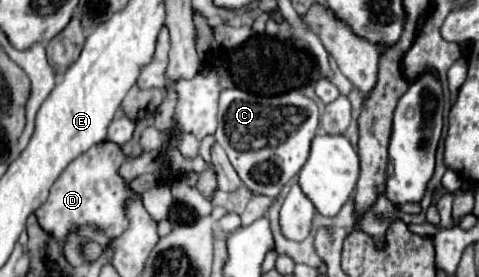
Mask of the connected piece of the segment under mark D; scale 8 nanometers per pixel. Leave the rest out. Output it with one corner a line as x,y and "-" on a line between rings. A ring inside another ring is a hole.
104,140
98,146
92,146
86,154
78,156
54,182
46,204
42,204
34,214
46,234
54,234
62,246
66,244
68,234
78,234
80,228
88,226
108,240
118,238
126,230
126,202
138,198
130,184
120,176
118,168
126,162
126,154
116,142

